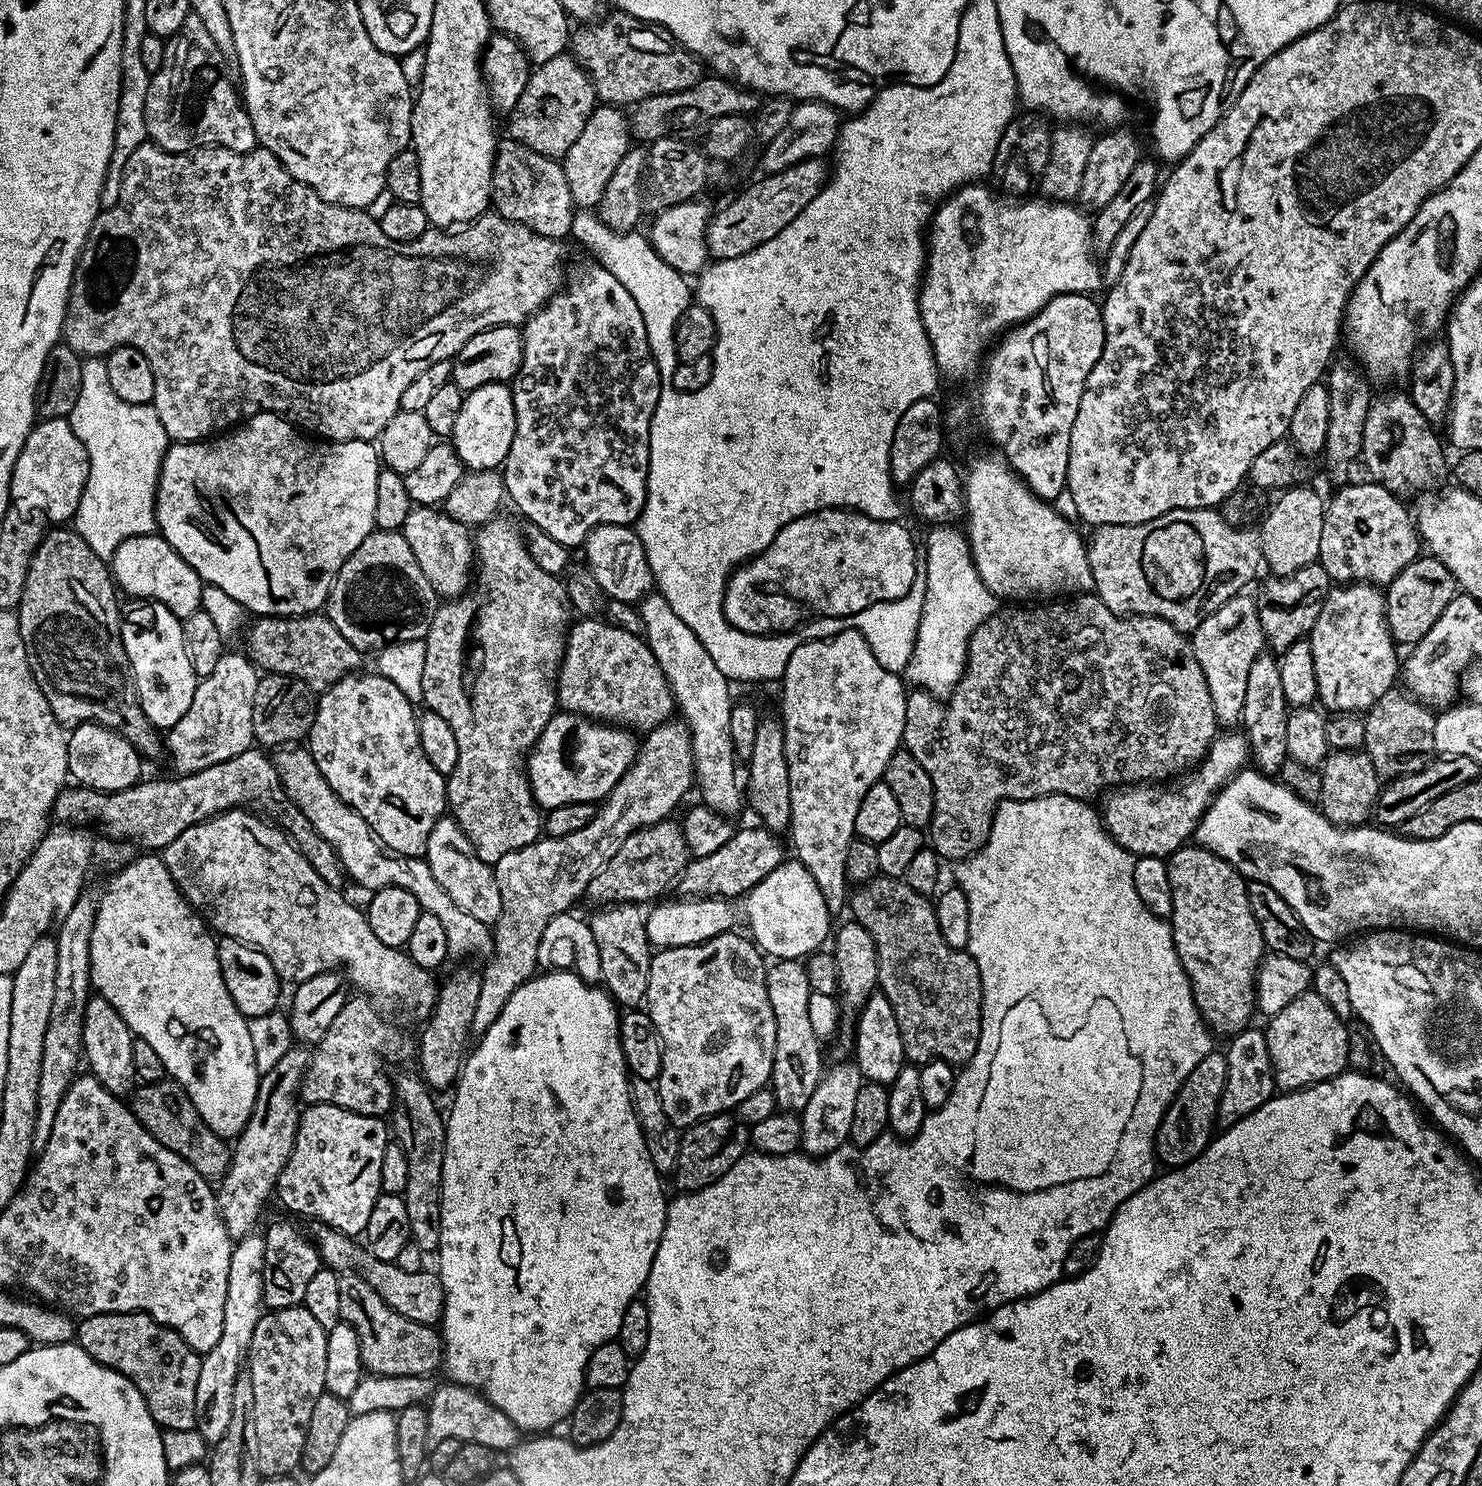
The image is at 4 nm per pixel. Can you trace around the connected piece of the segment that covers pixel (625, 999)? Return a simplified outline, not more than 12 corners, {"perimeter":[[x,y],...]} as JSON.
{"perimeter":[[639,904],[590,919],[599,979],[620,1006],[645,1003],[654,955]]}

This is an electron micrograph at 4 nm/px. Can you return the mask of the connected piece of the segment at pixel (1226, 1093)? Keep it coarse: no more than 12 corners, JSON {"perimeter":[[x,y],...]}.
{"perimeter":[[1261,1029],[1227,1041],[1216,1122],[1227,1130],[1277,1091]]}

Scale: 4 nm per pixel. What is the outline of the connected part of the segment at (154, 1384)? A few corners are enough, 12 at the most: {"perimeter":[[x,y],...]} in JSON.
{"perimeter":[[144,1312],[75,1339],[134,1382],[161,1429],[195,1428],[202,1356]]}

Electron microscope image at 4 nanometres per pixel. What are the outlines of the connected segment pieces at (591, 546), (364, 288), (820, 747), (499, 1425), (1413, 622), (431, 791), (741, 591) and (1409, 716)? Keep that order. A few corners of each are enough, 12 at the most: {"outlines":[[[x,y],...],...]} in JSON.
{"outlines":[[[603,524],[584,540],[605,597],[639,605],[652,571],[635,527]],[[267,148],[126,158],[62,340],[172,442],[367,440],[564,246],[408,244]],[[857,631],[797,643],[779,715],[795,859],[829,913],[908,692]],[[444,1382],[427,1401],[428,1444],[463,1437],[497,1454],[522,1433],[475,1388]],[[1421,554],[1386,585],[1384,617],[1400,646],[1416,644],[1458,594]],[[390,678],[319,693],[306,747],[391,852],[446,812],[418,712]],[[794,518],[728,577],[724,613],[768,638],[902,598],[895,520]],[[1393,686],[1364,716],[1381,778],[1421,772],[1436,752],[1433,709]]]}

